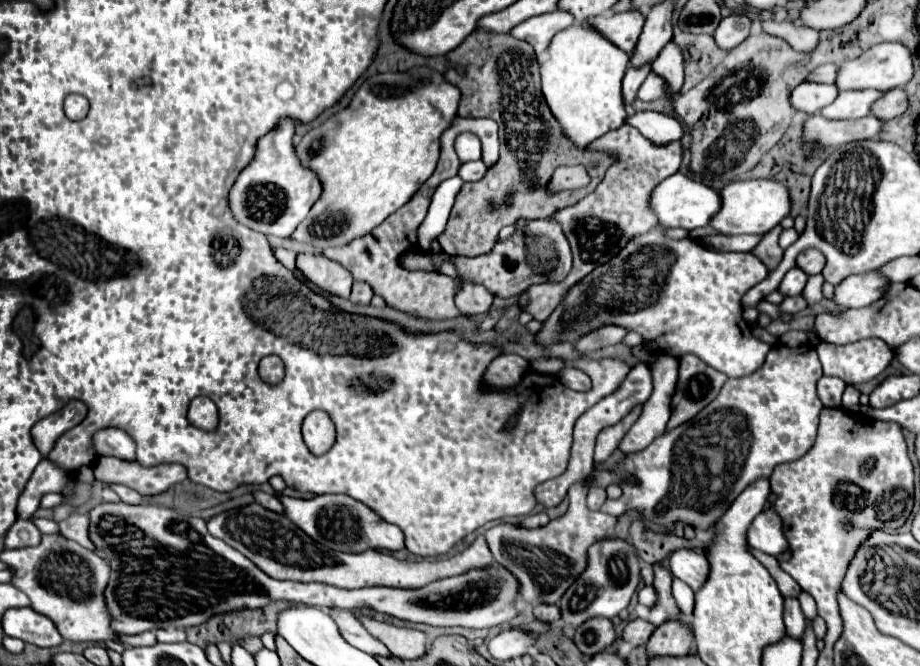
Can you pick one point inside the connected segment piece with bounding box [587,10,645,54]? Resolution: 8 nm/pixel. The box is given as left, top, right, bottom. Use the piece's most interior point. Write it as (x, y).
(623, 29)

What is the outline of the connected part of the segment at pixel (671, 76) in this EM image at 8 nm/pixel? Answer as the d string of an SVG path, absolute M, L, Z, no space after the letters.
M667 42L667 46L663 46L659 56L651 64L653 72L665 80L669 96L675 96L683 86L683 78L685 78L683 62L685 62L683 50L679 50L679 46L675 46L675 42Z

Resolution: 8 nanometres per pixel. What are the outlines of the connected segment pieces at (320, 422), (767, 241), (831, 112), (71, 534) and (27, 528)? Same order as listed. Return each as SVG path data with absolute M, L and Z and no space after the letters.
M311 412L304 419L301 431L307 448L317 456L326 453L335 442L335 426L325 412Z
M775 226L773 230L769 230L763 240L757 244L757 248L753 250L753 254L769 268L769 270L775 270L777 264L781 262L783 258L783 250L779 248L777 240L779 240L779 234L781 234L781 226Z
M847 90L839 92L837 100L821 110L821 114L829 120L849 120L863 118L871 112L875 100L879 100L883 92L879 90Z
M69 514L65 520L59 522L59 530L65 538L71 538L75 542L79 542L81 546L89 548L89 550L95 550L95 544L91 542L89 538L89 525L90 519L87 514Z
M20 519L14 522L5 534L5 548L23 548L23 546L37 546L41 540L41 532L28 519Z

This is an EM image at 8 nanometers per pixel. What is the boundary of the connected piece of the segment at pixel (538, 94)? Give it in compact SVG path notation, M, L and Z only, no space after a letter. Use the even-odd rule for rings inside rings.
M477 28L461 46L451 50L447 58L455 68L447 70L445 76L451 84L461 88L459 116L473 118L475 114L477 118L493 118L499 124L499 160L487 170L483 180L467 182L463 186L447 226L437 238L442 250L449 255L476 257L491 251L503 226L513 224L519 218L549 218L557 210L583 200L603 180L603 174L611 162L615 162L615 156L567 142L567 136L559 130L559 122L555 122L543 98L539 62L531 44L517 40L511 34L491 34ZM513 152L521 152L521 166ZM575 164L589 168L589 186L549 194L547 184L555 168Z

